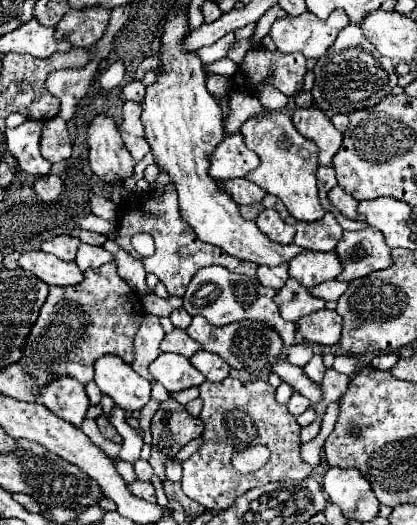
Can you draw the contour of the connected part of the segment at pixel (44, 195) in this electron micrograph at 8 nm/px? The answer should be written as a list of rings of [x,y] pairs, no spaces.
[[[55,174],[37,176],[35,184],[33,184],[33,190],[43,202],[53,202],[61,194],[61,178],[55,176]]]

